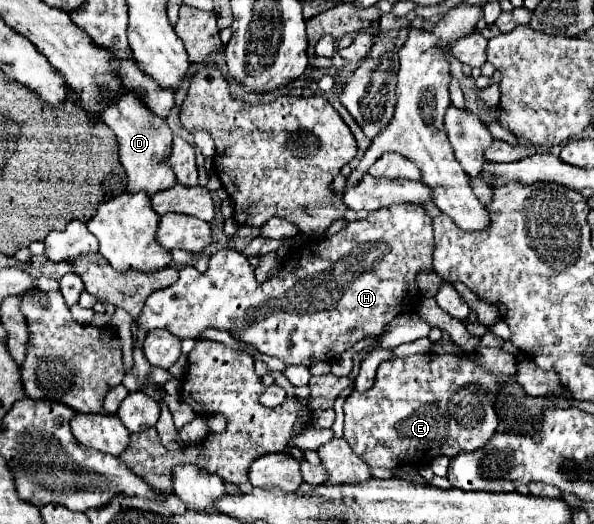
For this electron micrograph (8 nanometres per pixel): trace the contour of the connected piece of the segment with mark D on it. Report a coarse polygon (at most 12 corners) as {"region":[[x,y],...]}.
{"region":[[117,93],[99,119],[119,141],[127,191],[177,183],[171,129],[137,95]]}

